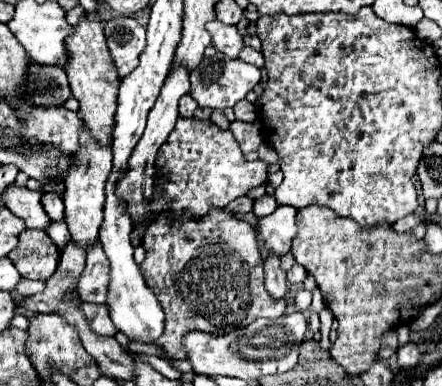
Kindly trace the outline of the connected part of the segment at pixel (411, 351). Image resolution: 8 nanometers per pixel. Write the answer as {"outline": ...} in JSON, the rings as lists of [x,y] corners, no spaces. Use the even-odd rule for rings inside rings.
{"outline":[[[407,342],[397,348],[397,364],[401,368],[413,368],[419,364],[419,350],[413,342]]]}

